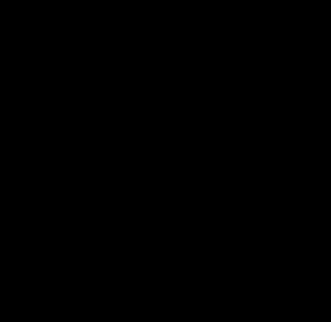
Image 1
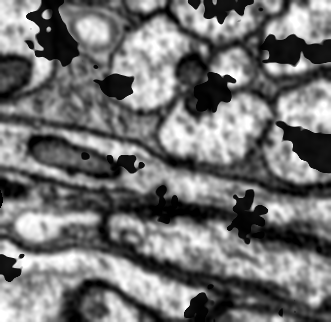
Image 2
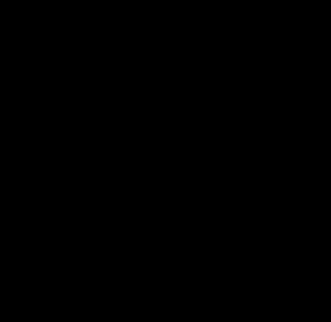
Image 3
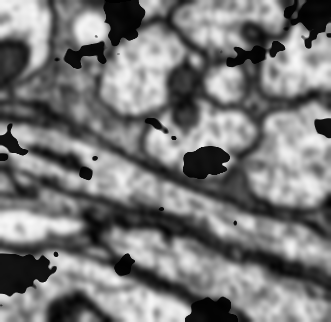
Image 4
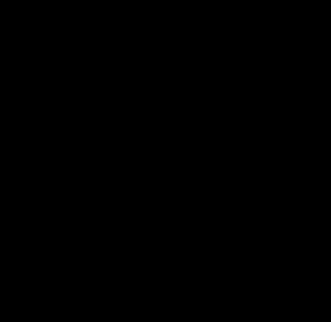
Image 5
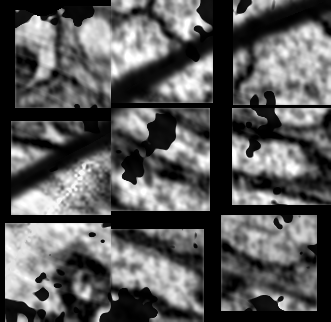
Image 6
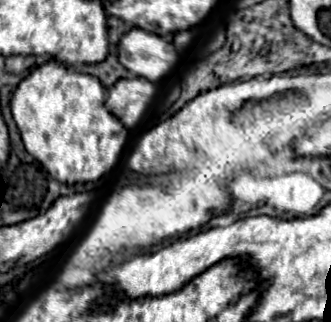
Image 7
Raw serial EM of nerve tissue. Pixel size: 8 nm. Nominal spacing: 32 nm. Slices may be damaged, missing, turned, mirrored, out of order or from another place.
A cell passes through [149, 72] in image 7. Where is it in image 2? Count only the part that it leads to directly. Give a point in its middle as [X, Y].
[232, 68]

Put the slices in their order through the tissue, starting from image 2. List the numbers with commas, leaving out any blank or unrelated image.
2, 7, 4, 6

